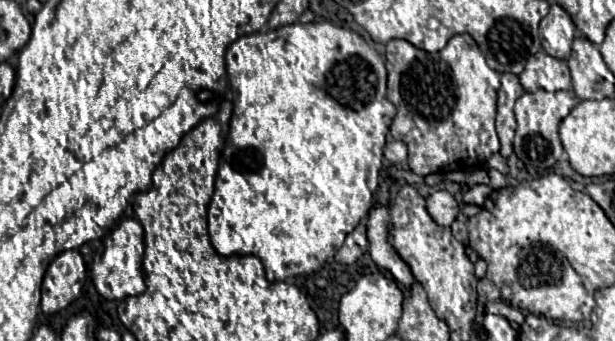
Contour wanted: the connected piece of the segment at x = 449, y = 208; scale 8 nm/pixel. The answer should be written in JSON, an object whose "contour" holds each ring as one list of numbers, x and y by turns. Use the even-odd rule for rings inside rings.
{"contour":[[436,190,426,198,426,208,430,212,430,216,434,218,436,224,440,226,450,226,456,216,460,214,460,206,454,200,454,196,446,190]]}

